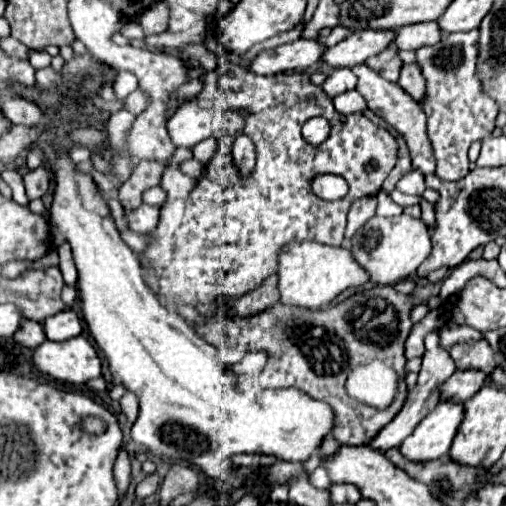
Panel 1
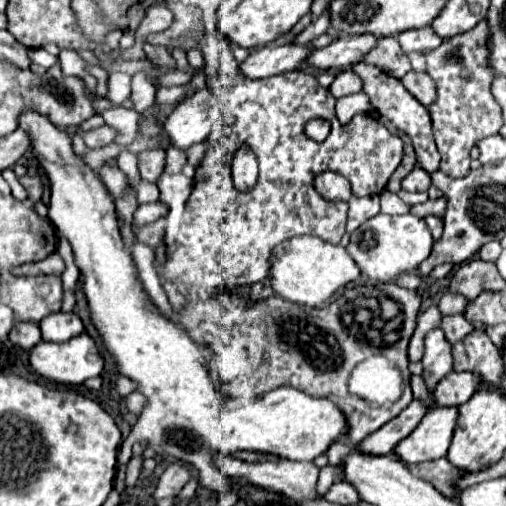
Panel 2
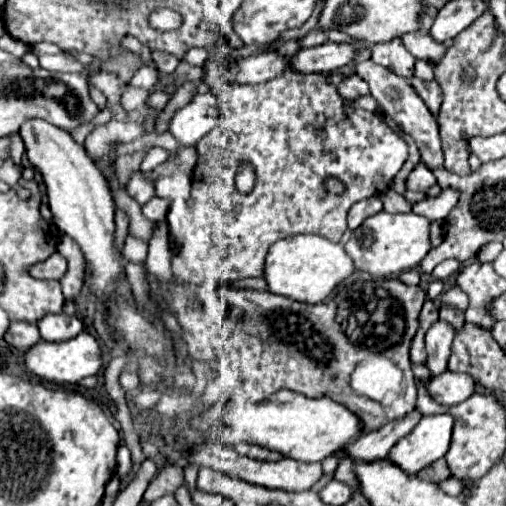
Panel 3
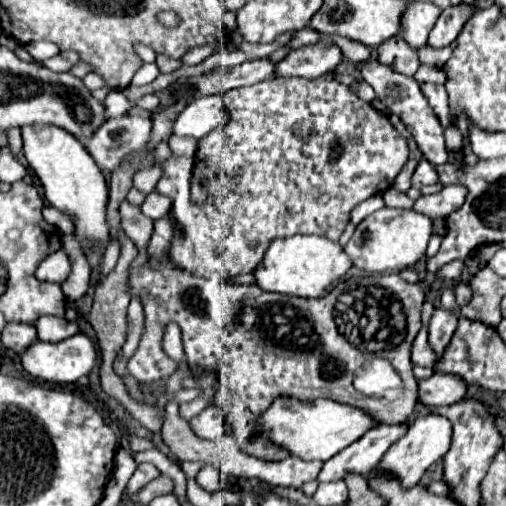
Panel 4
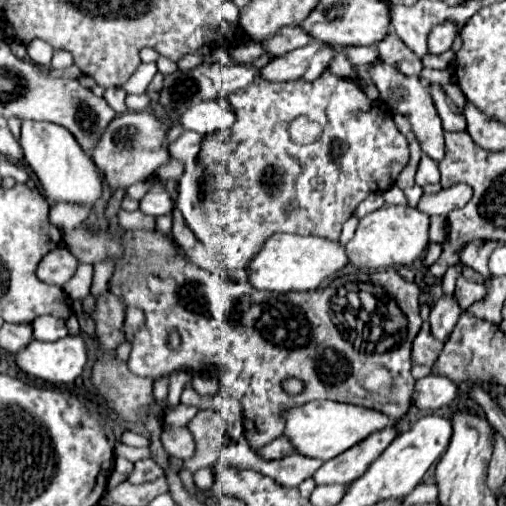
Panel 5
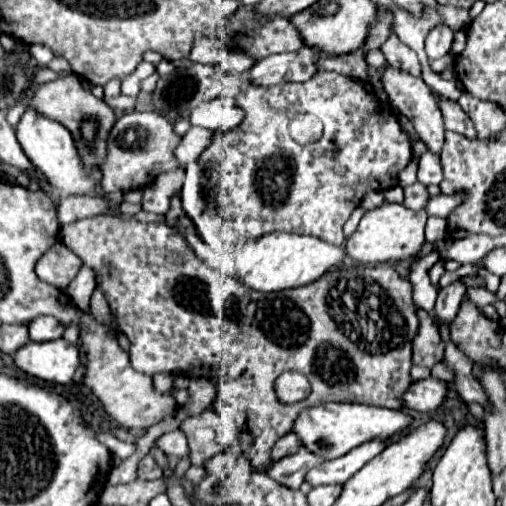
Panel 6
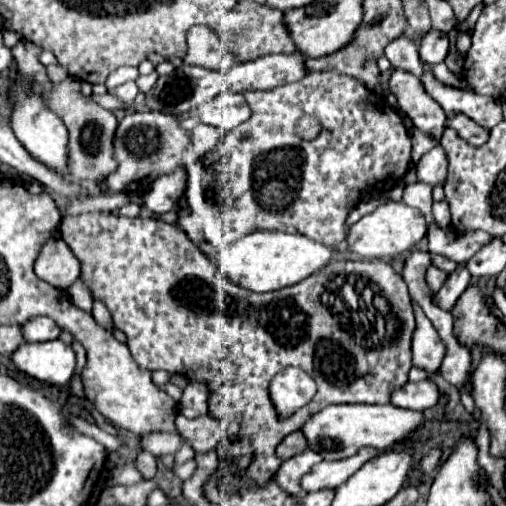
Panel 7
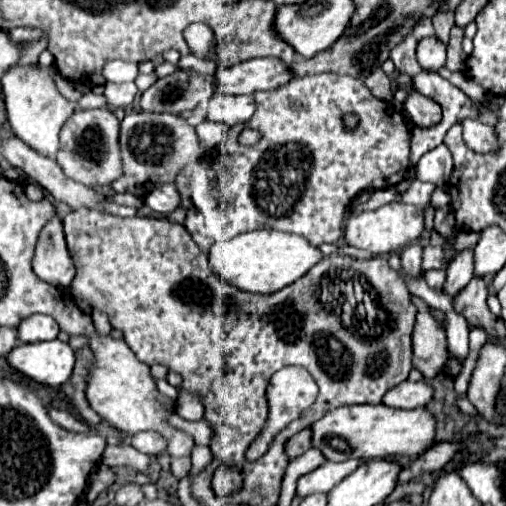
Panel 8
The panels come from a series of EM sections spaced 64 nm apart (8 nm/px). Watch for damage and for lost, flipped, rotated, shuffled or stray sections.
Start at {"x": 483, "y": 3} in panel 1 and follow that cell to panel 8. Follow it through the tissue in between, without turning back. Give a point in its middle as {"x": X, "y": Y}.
{"x": 431, "y": 54}

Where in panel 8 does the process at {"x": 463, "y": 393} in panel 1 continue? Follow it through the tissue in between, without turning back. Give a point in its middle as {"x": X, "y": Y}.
{"x": 410, "y": 395}

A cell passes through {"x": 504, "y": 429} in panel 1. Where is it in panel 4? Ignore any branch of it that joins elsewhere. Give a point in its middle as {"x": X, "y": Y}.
{"x": 476, "y": 439}

